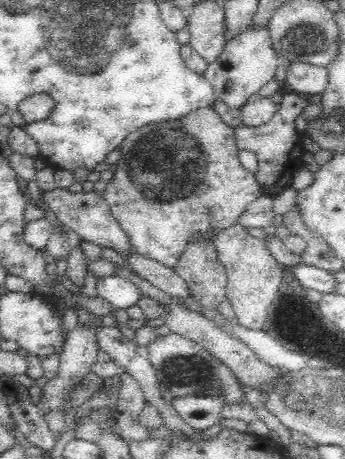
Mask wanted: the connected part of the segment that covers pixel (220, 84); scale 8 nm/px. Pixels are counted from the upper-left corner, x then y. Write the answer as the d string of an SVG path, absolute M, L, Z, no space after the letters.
M268 25L248 26L225 42L222 53L215 62L208 63L203 76L212 84L218 100L222 100L230 108L240 110L248 100L257 97L259 88L273 80L274 72L278 68L278 59L270 42Z

